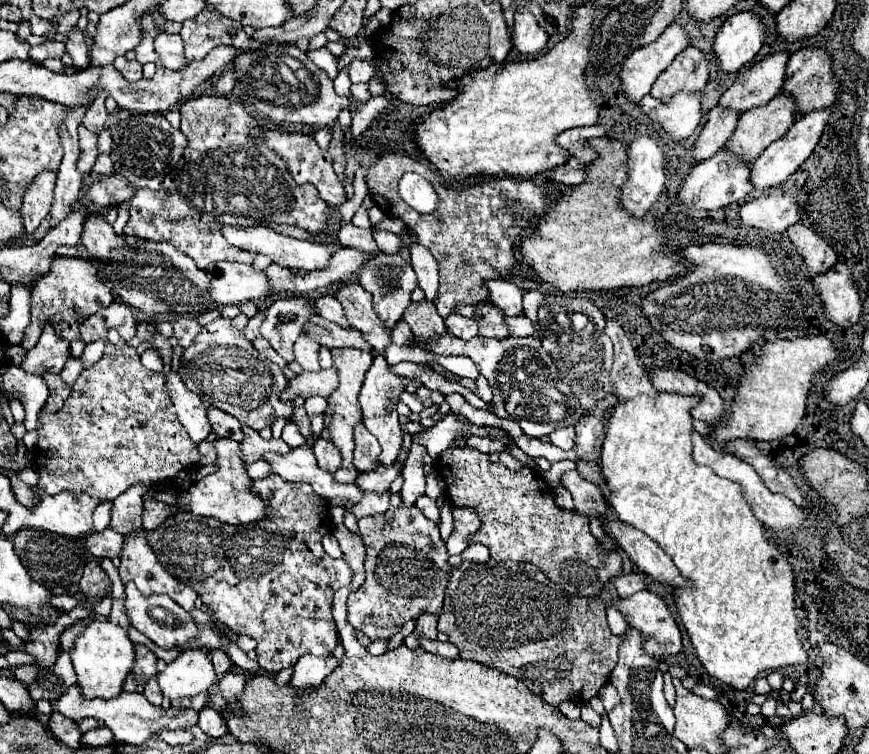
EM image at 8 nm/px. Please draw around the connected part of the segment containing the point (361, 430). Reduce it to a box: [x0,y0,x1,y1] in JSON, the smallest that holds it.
[354,426,382,472]

